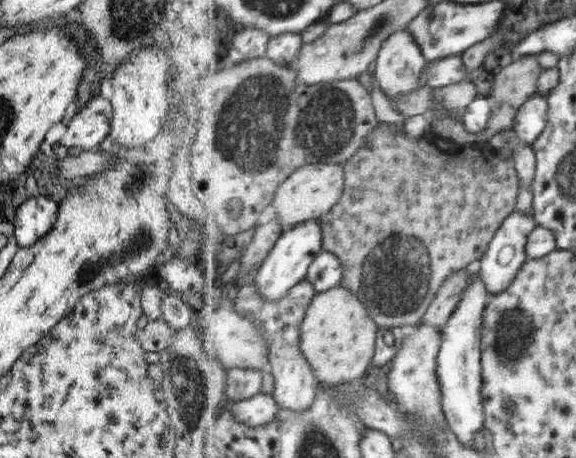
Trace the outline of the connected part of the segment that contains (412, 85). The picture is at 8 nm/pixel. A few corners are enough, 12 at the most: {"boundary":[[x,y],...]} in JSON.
{"boundary":[[409,26],[382,43],[374,77],[395,104],[428,60]]}

